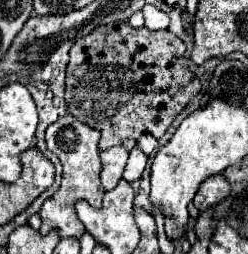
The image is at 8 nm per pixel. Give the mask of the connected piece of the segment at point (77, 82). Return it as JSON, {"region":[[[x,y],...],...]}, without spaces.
{"region":[[[125,21],[99,25],[89,35],[75,41],[71,47],[71,59],[67,65],[65,81],[65,103],[67,111],[87,123],[93,129],[101,131],[99,149],[111,149],[121,145],[125,139],[139,139],[143,133],[151,133],[161,139],[171,127],[173,119],[199,95],[201,83],[189,71],[183,57],[185,43],[169,31],[149,31],[147,27],[131,27]]]}

